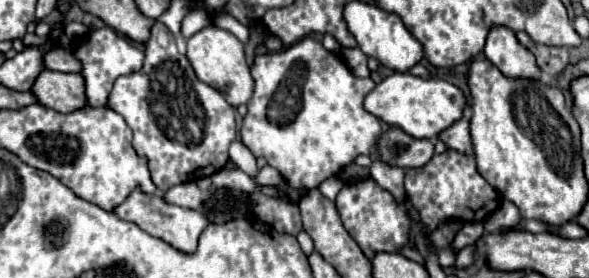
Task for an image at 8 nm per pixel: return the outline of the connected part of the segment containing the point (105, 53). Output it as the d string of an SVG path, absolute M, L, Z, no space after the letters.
M108 26L92 30L86 36L78 38L74 56L82 64L80 74L84 78L84 94L86 94L86 100L90 106L106 106L114 80L122 74L138 72L138 68L142 68L142 64L144 64L144 52L140 48L136 48L124 34L120 34Z

